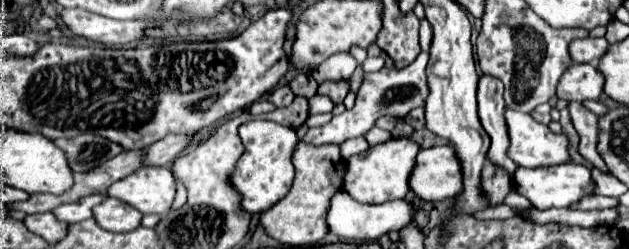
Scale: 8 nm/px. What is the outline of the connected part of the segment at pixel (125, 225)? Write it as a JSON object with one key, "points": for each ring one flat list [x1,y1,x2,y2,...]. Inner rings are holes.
{"points":[[106,198,94,208,96,222,110,232,130,232,140,226,142,214,116,198]]}

